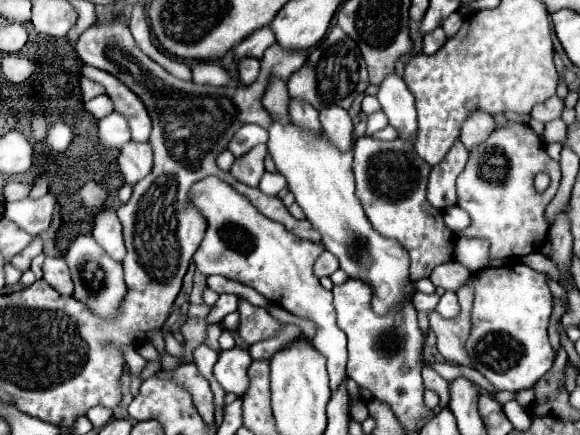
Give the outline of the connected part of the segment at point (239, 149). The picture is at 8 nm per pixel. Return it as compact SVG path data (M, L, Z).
M244 125L240 127L240 131L234 133L232 141L228 143L228 149L232 151L232 155L238 159L242 155L246 155L252 147L266 143L268 141L268 131L260 125Z

